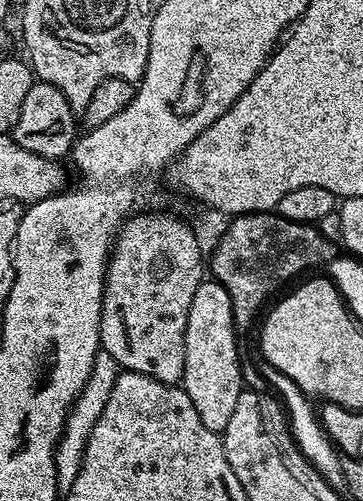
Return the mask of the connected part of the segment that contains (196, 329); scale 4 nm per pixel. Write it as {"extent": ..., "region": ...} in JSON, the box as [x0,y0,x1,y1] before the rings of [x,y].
{"extent":[181,278,245,434],"region":[[[214,278],[204,279],[197,286],[197,294],[193,294],[193,306],[189,306],[189,318],[185,326],[185,370],[181,387],[189,394],[189,402],[193,402],[201,422],[205,422],[209,430],[220,434],[225,426],[229,426],[229,418],[237,406],[237,398],[245,391],[243,375],[239,369],[241,344],[235,340],[235,329],[233,310],[225,286],[221,286]]]}

